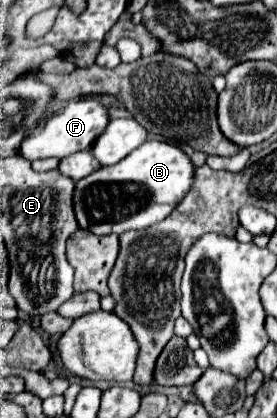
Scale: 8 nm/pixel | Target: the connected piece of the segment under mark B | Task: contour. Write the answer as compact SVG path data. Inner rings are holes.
M146 141L116 165L102 167L80 179L74 189L74 213L82 229L96 235L122 235L130 229L146 229L160 223L186 197L194 183L190 157L176 145L164 141Z

